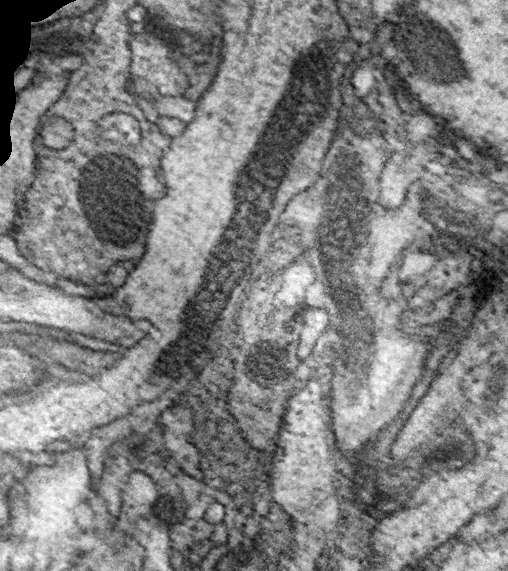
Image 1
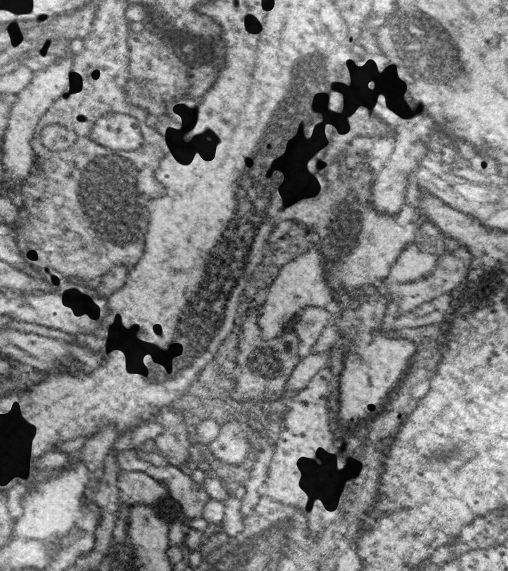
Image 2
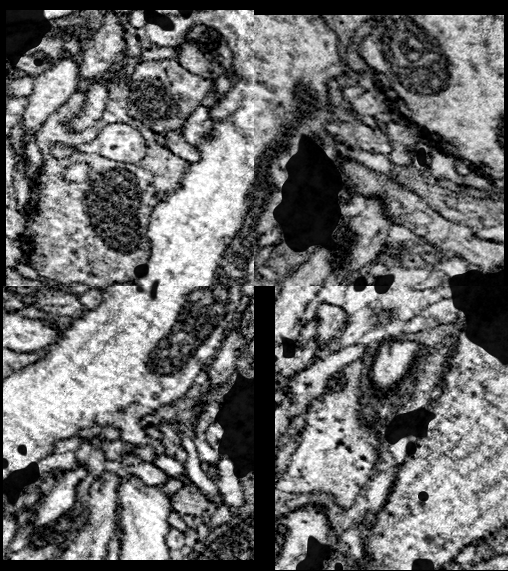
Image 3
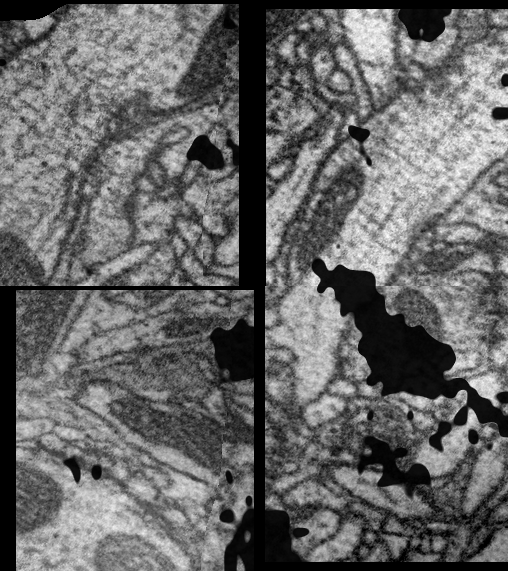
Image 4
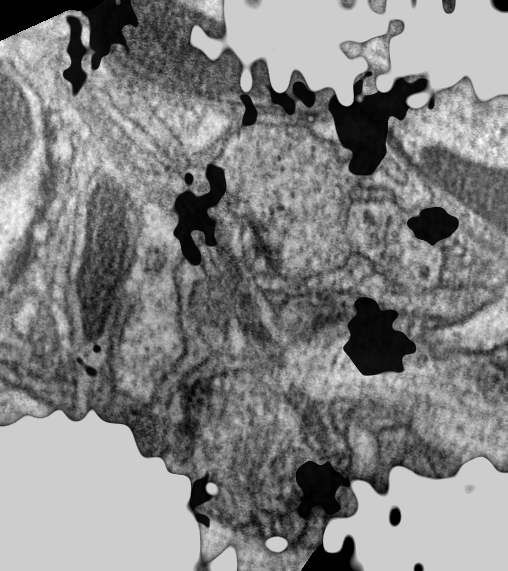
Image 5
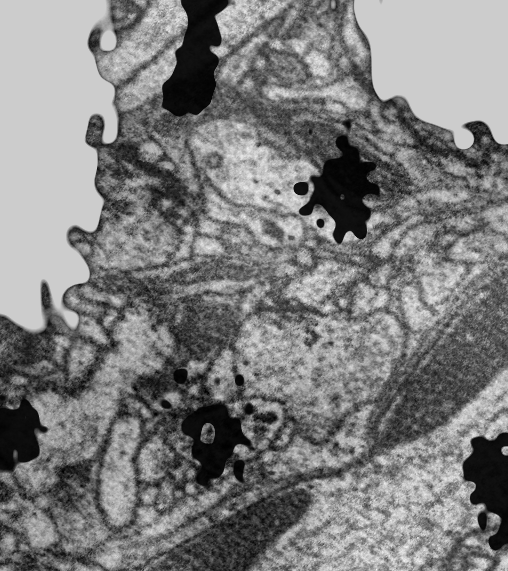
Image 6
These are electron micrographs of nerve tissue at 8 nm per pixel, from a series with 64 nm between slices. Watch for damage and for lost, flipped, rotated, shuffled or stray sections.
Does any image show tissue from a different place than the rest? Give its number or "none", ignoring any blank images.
none

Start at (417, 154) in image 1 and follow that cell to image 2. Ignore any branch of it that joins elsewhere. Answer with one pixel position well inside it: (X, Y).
(390, 188)

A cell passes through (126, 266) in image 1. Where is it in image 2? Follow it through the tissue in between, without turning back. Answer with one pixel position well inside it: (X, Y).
(115, 279)

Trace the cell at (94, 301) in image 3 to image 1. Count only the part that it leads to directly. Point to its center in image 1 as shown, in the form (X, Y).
(108, 305)

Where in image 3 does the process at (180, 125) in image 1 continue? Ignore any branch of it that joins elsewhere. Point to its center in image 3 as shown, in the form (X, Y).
(176, 143)

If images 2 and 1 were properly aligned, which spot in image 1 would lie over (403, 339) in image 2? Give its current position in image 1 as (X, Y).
(403, 339)

